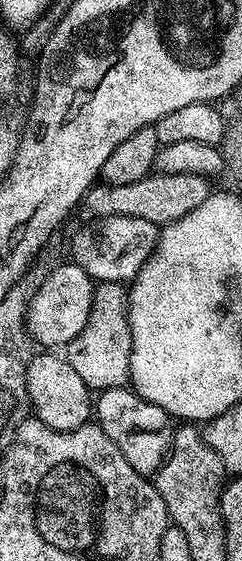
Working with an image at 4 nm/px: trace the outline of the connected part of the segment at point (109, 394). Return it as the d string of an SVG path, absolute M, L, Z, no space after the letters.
M118 386L102 391L94 399L93 414L105 436L109 436L113 444L117 444L121 456L129 460L137 473L144 476L154 475L167 459L167 452L171 449L173 419L164 410L157 408L157 404L136 394L134 389Z

